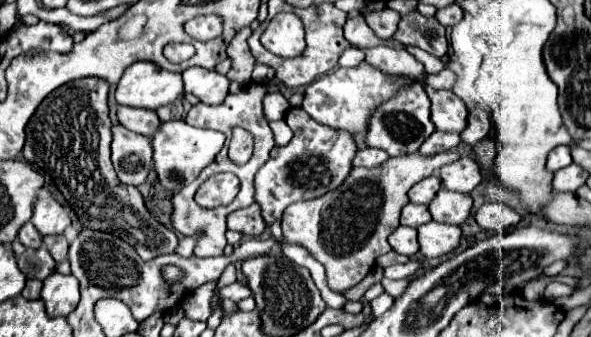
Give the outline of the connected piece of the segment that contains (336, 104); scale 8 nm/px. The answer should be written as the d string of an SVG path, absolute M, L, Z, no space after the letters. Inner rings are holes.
M360 62L354 68L336 68L334 72L328 72L320 78L316 78L312 84L304 90L304 102L302 108L318 122L336 130L346 130L350 134L366 134L368 120L372 118L372 112L384 100L390 100L396 92L402 88L408 88L412 80L408 76L392 76L378 68L374 68L368 62Z

